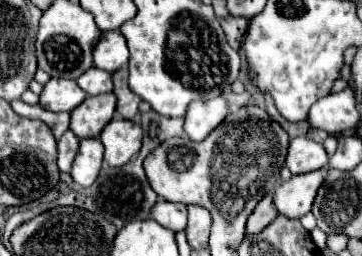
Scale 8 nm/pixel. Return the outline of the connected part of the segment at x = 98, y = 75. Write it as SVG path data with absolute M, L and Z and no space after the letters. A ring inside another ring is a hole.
M89 68L83 76L79 76L77 84L89 94L89 96L99 96L105 92L113 92L113 78L109 72L101 68Z

